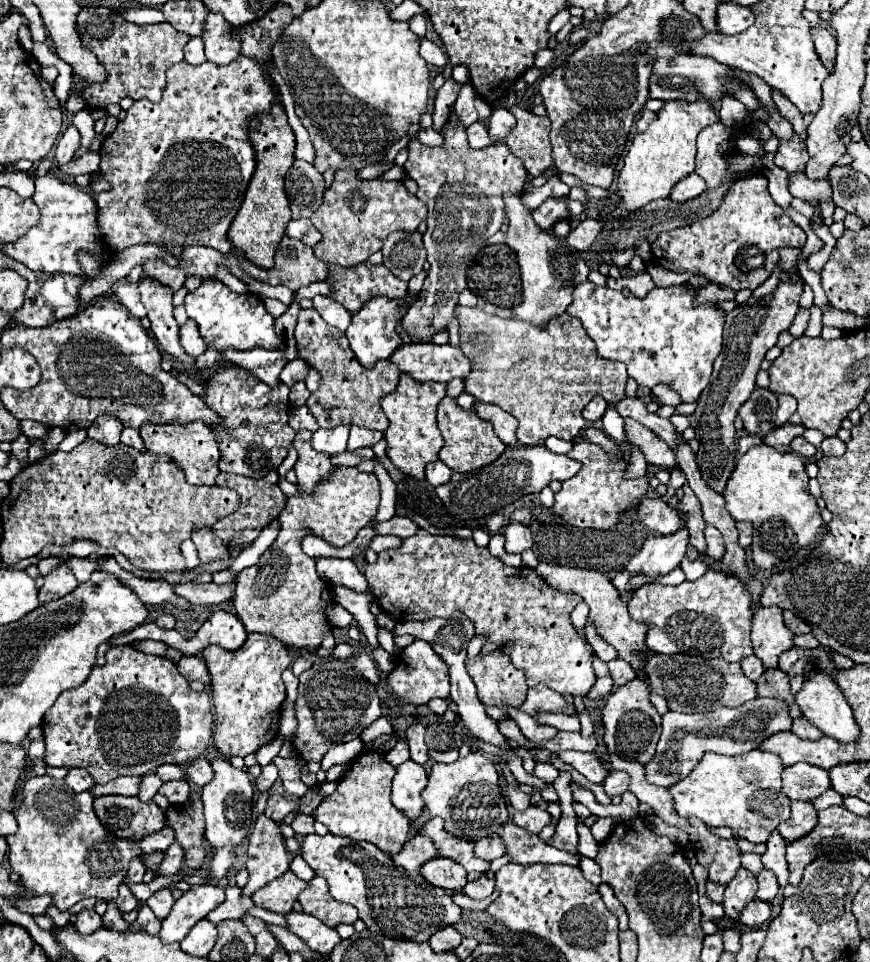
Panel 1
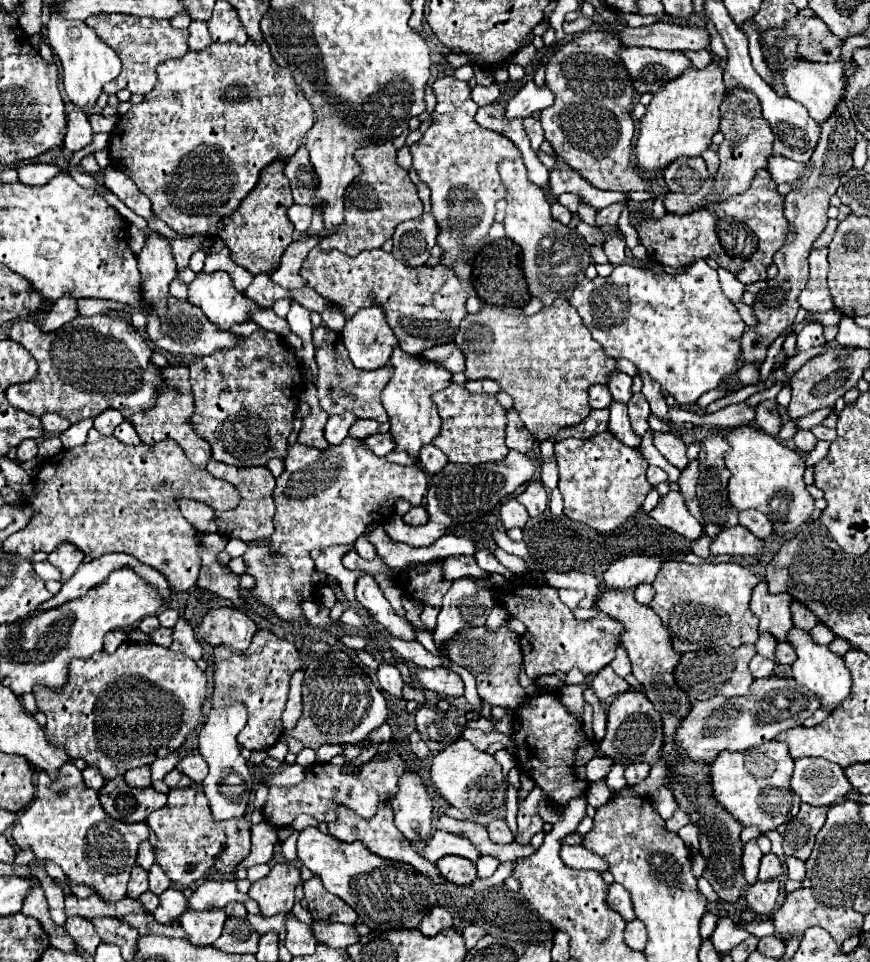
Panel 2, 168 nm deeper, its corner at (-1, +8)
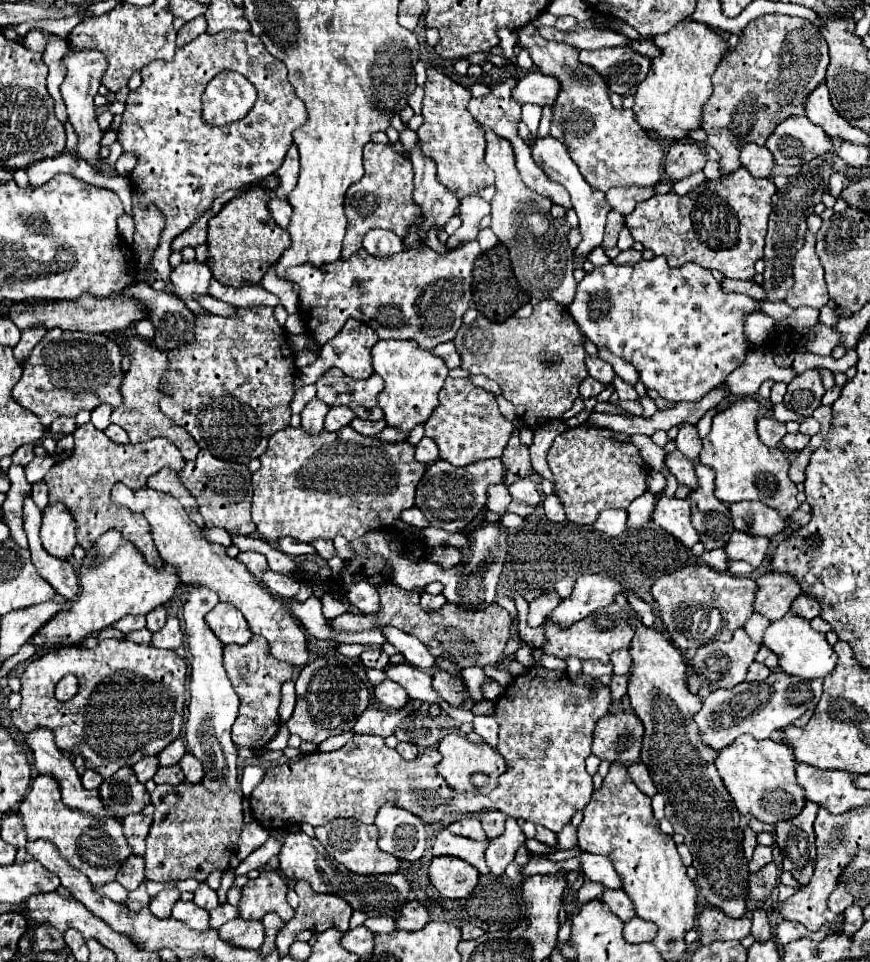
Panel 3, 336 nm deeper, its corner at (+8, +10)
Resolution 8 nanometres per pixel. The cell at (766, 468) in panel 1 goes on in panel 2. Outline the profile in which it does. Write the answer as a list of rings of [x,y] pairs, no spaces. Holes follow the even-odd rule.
[[[736,426],[726,436],[730,450],[724,454],[726,468],[732,472],[728,480],[730,504],[738,510],[756,508],[770,516],[774,524],[774,534],[782,536],[788,530],[810,522],[814,512],[814,498],[804,486],[804,460],[788,446],[778,444],[762,430],[754,426]]]

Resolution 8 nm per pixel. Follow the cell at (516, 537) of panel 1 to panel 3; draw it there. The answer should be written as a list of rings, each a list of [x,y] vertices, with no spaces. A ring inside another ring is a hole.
[[[497,484],[489,488],[489,496],[487,496],[487,508],[495,514],[505,514],[509,504],[511,504],[511,494],[507,492],[505,484]]]

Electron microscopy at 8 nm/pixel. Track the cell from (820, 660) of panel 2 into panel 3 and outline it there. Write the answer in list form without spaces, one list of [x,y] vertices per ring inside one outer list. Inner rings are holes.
[[[787,612],[781,620],[771,622],[771,626],[765,630],[763,646],[767,646],[769,650],[773,650],[779,656],[779,666],[783,668],[783,672],[793,674],[793,676],[801,676],[805,680],[815,680],[815,678],[823,680],[837,666],[837,654],[829,646],[829,642],[825,640],[825,636],[815,632],[809,626],[809,620],[799,618],[793,612]]]

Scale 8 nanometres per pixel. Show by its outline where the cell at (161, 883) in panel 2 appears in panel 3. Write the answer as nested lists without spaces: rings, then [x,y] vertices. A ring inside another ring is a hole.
[[[141,882],[141,886],[139,886],[137,890],[129,892],[129,900],[125,902],[127,908],[131,908],[131,910],[141,910],[141,908],[147,908],[147,906],[149,906],[151,896],[149,896],[149,892],[147,892],[145,886],[147,886],[147,882]]]

